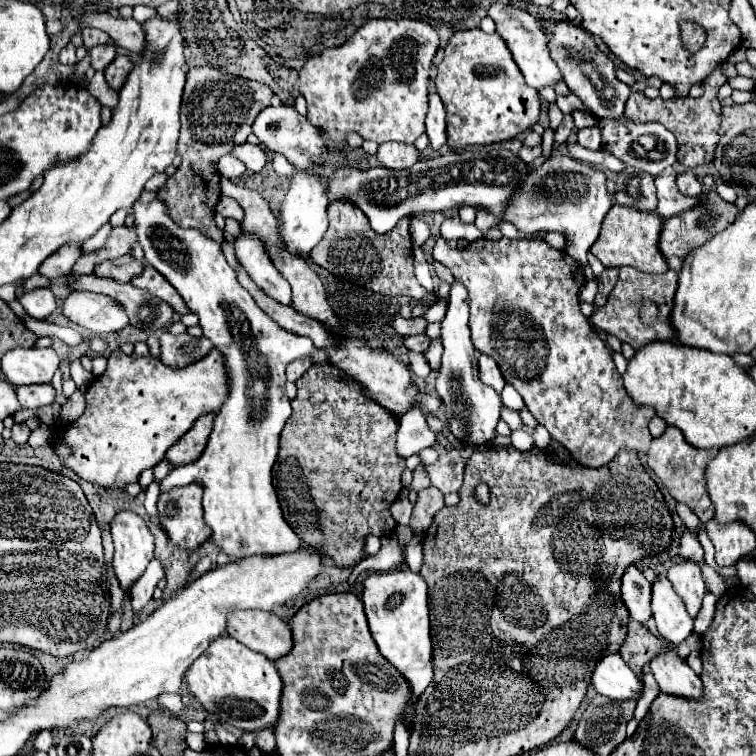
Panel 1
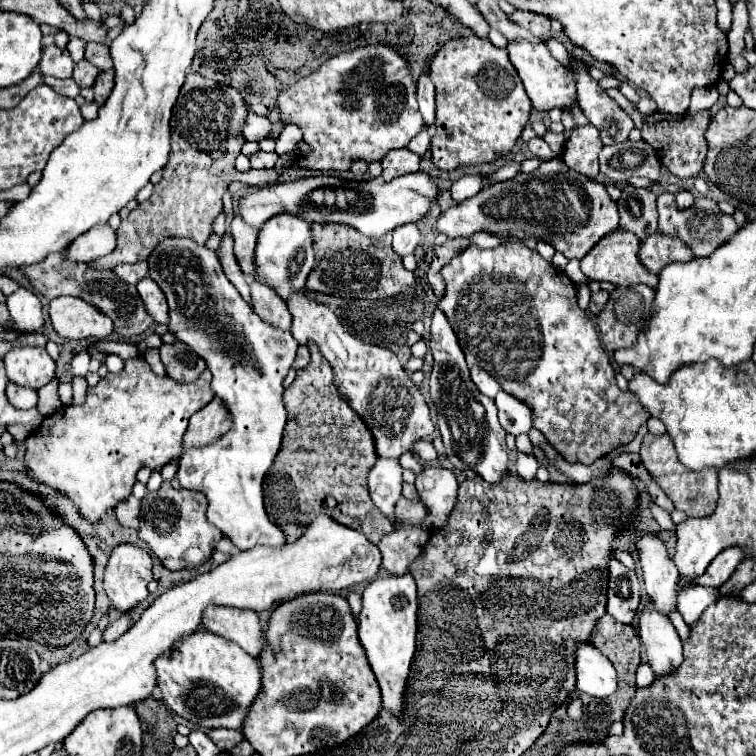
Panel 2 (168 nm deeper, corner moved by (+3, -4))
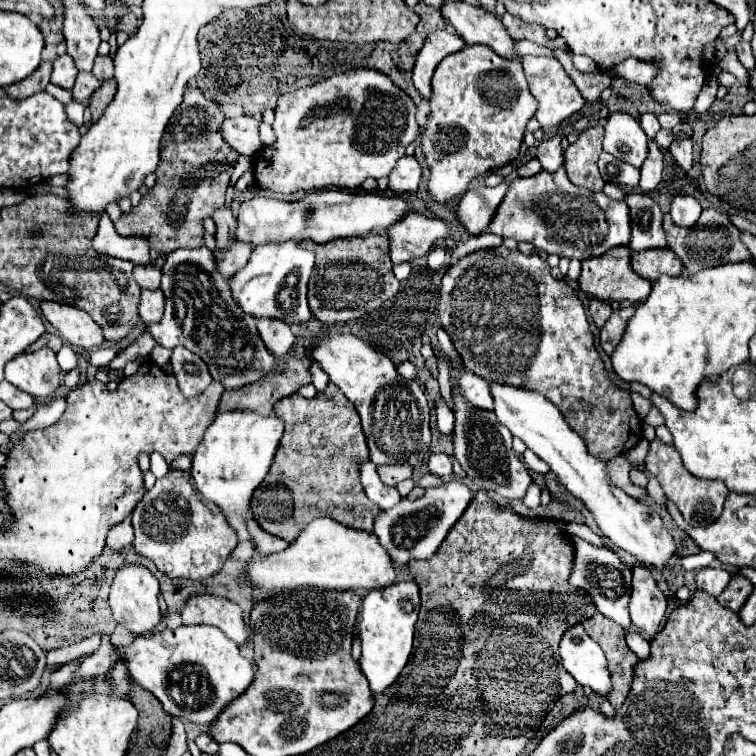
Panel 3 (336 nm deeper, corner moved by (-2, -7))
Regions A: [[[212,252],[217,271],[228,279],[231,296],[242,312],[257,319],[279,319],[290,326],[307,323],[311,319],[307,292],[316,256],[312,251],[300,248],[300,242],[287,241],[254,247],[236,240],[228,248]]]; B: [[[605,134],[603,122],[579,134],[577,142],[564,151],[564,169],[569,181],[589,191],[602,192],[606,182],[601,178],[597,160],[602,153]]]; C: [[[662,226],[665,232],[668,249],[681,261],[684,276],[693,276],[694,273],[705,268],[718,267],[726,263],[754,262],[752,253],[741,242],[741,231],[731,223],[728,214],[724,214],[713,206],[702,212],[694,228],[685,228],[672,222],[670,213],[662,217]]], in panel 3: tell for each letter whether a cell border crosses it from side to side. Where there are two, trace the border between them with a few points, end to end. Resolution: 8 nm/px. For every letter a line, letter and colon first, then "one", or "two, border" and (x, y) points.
A: two, border (255, 247), (249, 253), (244, 265), (228, 280)
B: one
C: one

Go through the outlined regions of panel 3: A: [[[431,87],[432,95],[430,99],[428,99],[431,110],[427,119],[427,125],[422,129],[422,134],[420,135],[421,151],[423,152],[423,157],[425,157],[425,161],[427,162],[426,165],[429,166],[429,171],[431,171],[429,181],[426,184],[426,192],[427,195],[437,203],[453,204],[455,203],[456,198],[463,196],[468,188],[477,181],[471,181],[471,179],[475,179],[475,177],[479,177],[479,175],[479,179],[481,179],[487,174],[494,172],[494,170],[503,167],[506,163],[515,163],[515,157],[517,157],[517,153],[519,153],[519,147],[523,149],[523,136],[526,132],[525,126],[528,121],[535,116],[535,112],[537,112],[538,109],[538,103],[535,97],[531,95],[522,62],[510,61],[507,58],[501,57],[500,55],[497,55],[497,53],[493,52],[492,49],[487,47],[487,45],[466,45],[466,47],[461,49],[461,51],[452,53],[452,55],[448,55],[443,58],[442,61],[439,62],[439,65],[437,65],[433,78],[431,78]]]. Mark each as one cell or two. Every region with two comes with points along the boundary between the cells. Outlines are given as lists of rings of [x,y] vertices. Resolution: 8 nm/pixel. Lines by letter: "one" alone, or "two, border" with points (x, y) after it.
A: one

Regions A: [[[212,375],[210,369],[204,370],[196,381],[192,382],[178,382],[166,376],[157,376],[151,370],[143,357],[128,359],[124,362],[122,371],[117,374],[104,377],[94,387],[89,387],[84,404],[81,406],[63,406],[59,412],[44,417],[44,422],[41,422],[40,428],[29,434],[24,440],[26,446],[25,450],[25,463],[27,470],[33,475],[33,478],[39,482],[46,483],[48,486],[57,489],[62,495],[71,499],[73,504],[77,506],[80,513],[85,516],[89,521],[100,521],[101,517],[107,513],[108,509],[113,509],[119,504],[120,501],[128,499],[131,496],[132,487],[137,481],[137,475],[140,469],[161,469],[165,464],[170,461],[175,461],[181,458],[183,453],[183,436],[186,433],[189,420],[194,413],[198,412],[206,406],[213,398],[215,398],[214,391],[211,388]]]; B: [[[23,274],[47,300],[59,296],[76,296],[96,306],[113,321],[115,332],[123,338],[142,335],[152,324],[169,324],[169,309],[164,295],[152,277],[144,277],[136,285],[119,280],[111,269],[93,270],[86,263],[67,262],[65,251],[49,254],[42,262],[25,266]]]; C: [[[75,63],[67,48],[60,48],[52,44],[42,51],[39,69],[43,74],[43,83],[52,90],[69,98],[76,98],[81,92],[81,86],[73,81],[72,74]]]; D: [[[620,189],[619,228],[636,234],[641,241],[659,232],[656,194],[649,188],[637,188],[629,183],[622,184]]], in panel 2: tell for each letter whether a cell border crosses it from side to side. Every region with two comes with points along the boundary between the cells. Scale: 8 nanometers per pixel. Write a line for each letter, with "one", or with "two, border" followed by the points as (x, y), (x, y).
A: one
B: two, border (135, 285), (144, 308), (155, 321)
C: two, border (43, 76), (57, 77), (70, 77)
D: one

